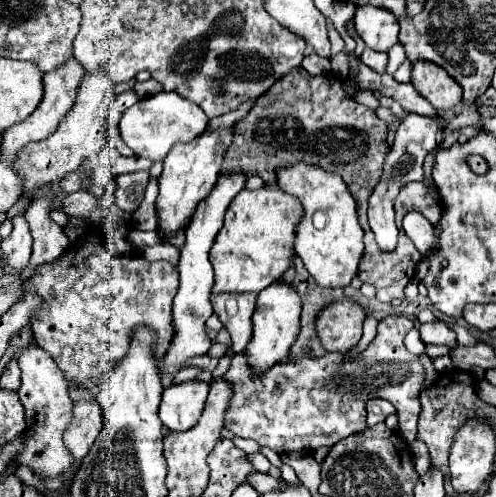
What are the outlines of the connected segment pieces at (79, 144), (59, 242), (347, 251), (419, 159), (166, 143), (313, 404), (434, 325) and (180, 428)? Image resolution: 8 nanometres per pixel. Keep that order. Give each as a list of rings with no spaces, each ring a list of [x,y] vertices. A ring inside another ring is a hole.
[[[106,72],[84,76],[78,88],[78,100],[68,112],[66,120],[62,120],[62,124],[56,128],[54,136],[38,144],[28,144],[28,148],[24,148],[18,156],[16,170],[24,176],[24,194],[34,186],[62,180],[68,172],[78,170],[84,160],[96,156],[106,146],[106,116],[110,100],[116,100],[114,88],[116,84],[106,78]]]
[[[44,196],[44,198],[32,200],[30,208],[26,210],[26,220],[30,224],[30,232],[34,238],[32,258],[30,258],[32,268],[44,262],[56,260],[68,246],[62,228],[48,216],[58,204],[60,204],[58,196],[52,196],[52,198]]]
[[[296,162],[286,168],[276,170],[276,184],[280,190],[294,194],[300,198],[304,216],[296,230],[294,240],[294,252],[302,258],[306,270],[322,288],[346,288],[352,280],[352,276],[358,272],[358,262],[362,256],[362,228],[358,224],[356,216],[356,200],[352,198],[346,182],[342,176],[334,172],[326,172],[318,164],[304,164]],[[314,212],[322,212],[326,216],[324,228],[314,228],[312,216]]]
[[[408,114],[396,130],[394,144],[390,146],[390,150],[386,154],[382,176],[370,196],[368,206],[368,222],[374,232],[375,240],[382,250],[394,250],[397,246],[398,228],[395,224],[394,208],[392,208],[394,200],[408,182],[422,180],[422,176],[424,176],[422,162],[424,162],[424,156],[436,148],[436,132],[438,132],[438,120],[434,120],[430,116],[420,116],[420,114]]]
[[[158,92],[154,96],[138,100],[124,112],[120,120],[120,134],[136,156],[148,158],[152,162],[162,162],[174,144],[184,144],[198,138],[200,134],[204,134],[206,126],[208,116],[202,112],[202,108],[176,92]]]
[[[386,316],[378,322],[378,332],[368,348],[356,358],[346,358],[342,352],[330,352],[318,360],[302,356],[298,360],[288,358],[286,362],[278,362],[272,368],[256,374],[248,364],[246,354],[234,354],[230,370],[224,374],[234,384],[234,398],[226,412],[226,428],[240,436],[258,442],[260,446],[268,446],[278,454],[286,452],[314,452],[318,448],[332,448],[338,440],[360,432],[366,428],[366,402],[372,398],[386,398],[396,406],[399,432],[410,444],[416,438],[416,422],[420,414],[420,382],[424,380],[424,370],[418,362],[418,356],[410,354],[404,346],[406,332],[414,328],[410,318],[404,316]]]
[[[440,320],[430,322],[430,324],[422,324],[420,326],[420,340],[424,344],[444,344],[450,350],[454,350],[458,346],[456,334],[444,322],[440,322]]]
[[[188,380],[182,384],[172,384],[162,392],[160,418],[164,426],[172,432],[184,432],[192,428],[206,404],[208,382]]]

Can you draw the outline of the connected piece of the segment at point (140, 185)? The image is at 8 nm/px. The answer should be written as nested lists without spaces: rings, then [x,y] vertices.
[[[148,170],[118,176],[118,192],[116,192],[118,206],[122,210],[134,212],[144,200],[146,186],[148,186]]]

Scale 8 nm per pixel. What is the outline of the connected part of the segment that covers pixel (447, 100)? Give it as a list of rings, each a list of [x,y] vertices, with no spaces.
[[[428,60],[412,62],[412,86],[436,110],[450,110],[462,100],[460,84],[442,66]]]

